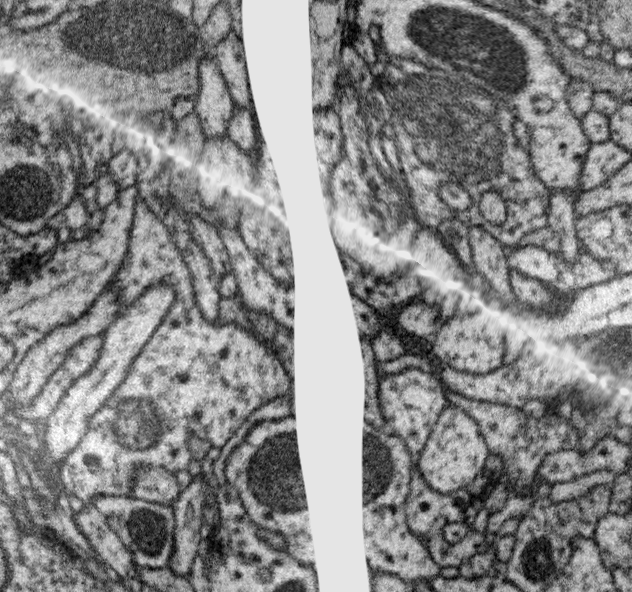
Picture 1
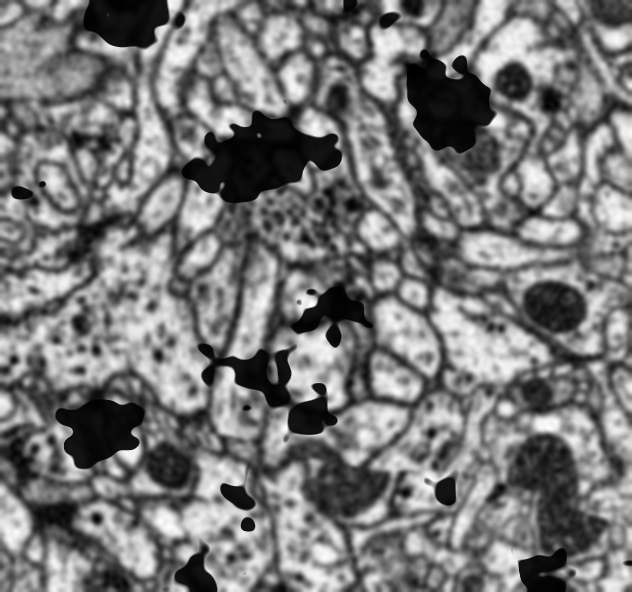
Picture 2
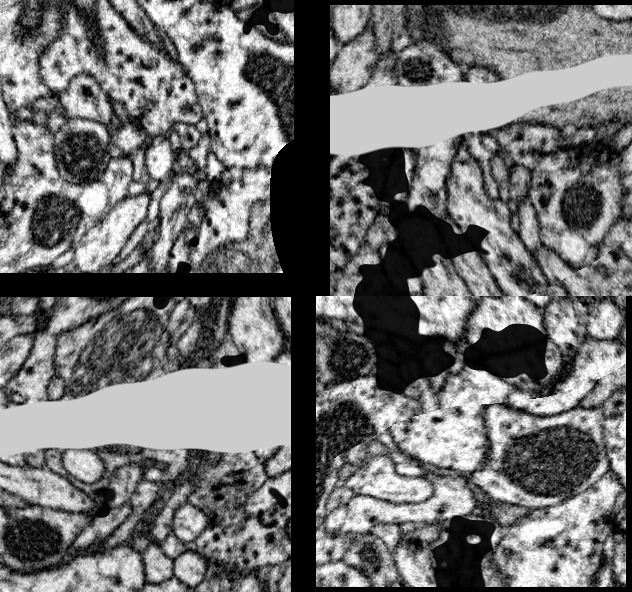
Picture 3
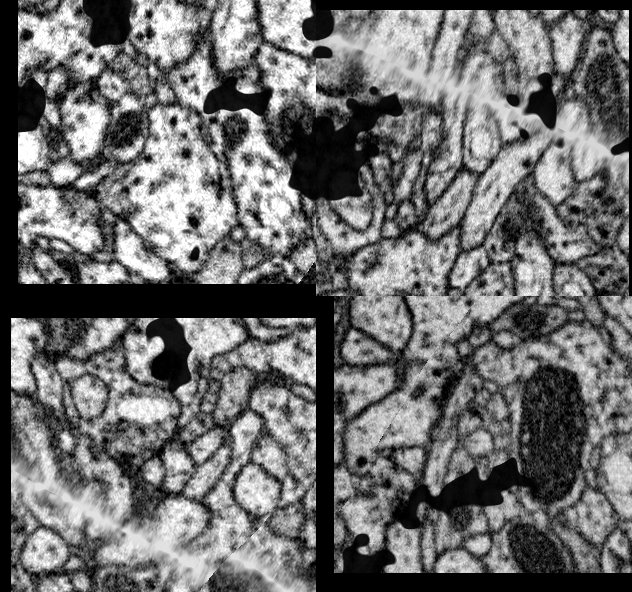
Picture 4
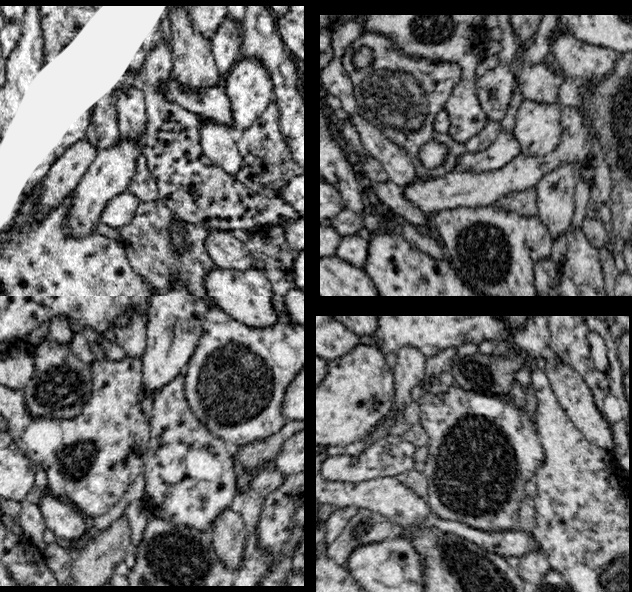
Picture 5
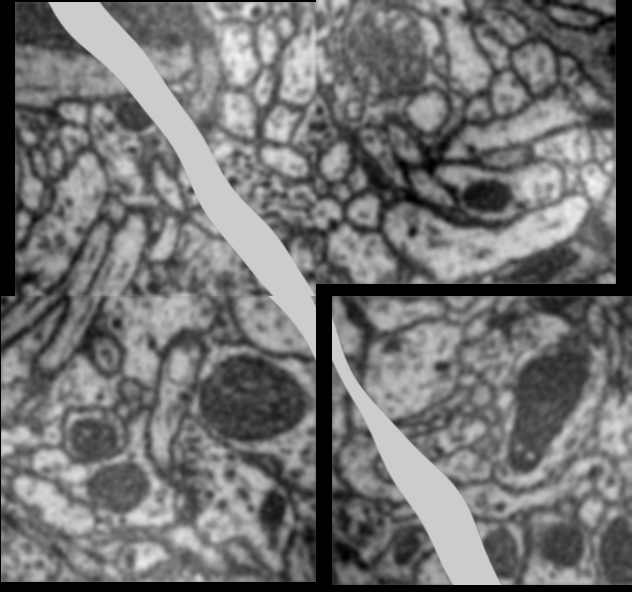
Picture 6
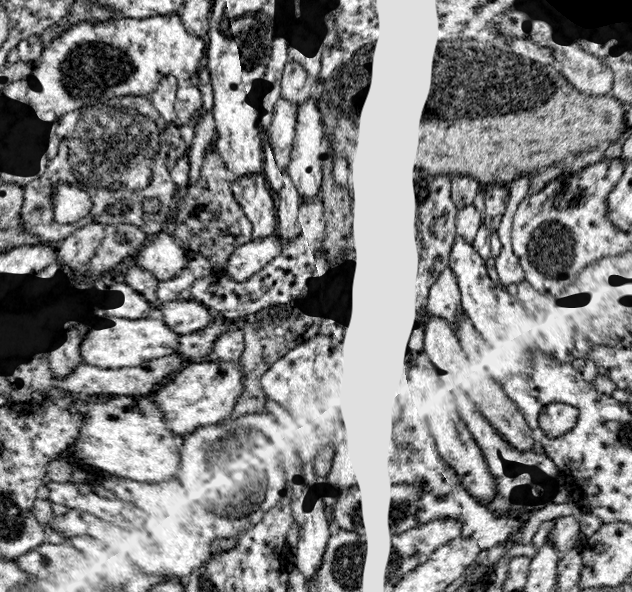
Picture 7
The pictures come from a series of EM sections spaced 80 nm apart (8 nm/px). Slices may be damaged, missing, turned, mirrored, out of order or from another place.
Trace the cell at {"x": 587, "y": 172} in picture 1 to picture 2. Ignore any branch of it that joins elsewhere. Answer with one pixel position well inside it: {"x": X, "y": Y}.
{"x": 538, "y": 230}

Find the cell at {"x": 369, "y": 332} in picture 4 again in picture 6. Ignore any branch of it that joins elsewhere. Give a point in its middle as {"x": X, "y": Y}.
{"x": 366, "y": 259}

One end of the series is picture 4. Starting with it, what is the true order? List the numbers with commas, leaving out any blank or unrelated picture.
4, 2, 5, 3, 6, 7, 1

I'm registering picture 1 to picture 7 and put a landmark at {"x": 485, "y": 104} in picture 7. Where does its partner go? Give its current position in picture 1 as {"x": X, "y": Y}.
{"x": 109, "y": 53}

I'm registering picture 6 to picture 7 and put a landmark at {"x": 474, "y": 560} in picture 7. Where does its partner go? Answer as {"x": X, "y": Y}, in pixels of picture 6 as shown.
{"x": 21, "y": 500}

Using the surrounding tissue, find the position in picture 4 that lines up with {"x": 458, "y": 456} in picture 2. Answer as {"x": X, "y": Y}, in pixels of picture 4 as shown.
{"x": 462, "y": 389}

